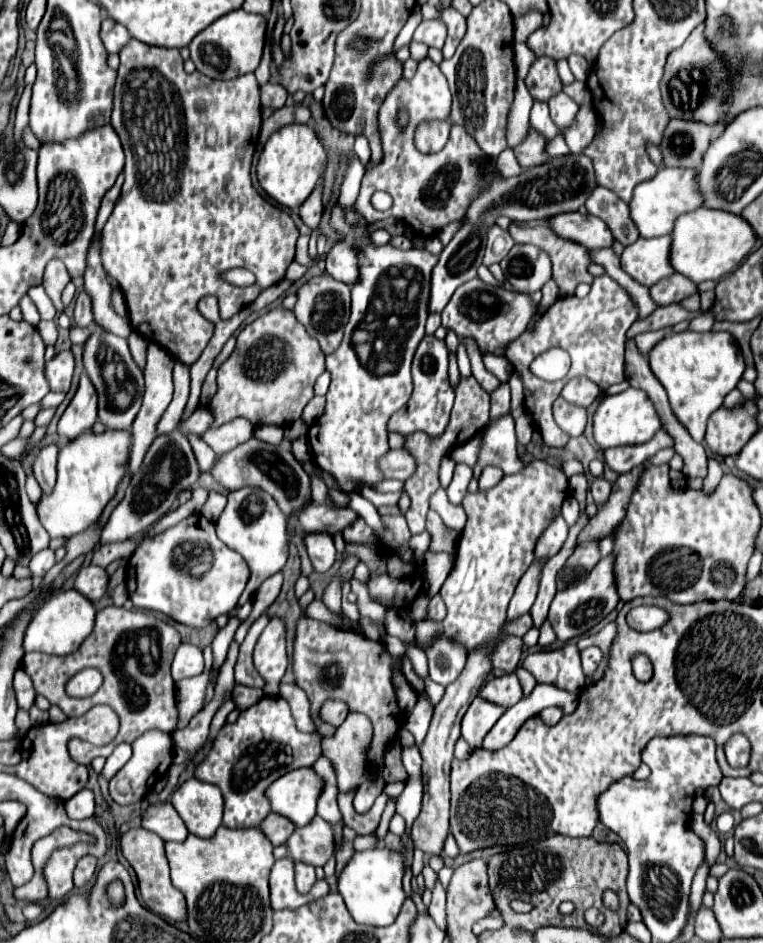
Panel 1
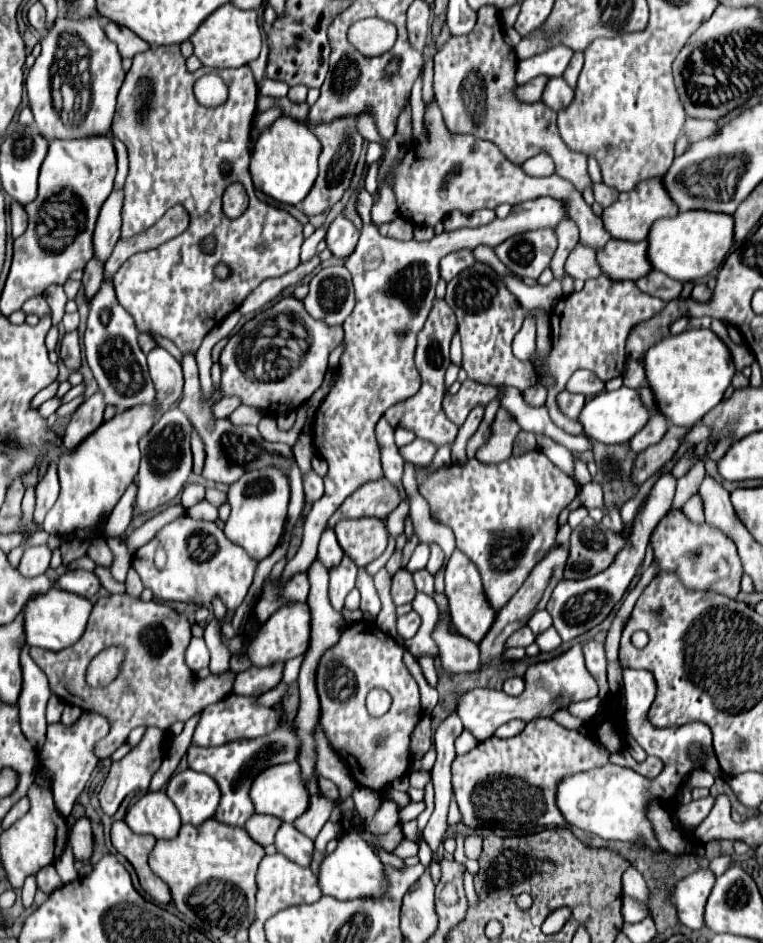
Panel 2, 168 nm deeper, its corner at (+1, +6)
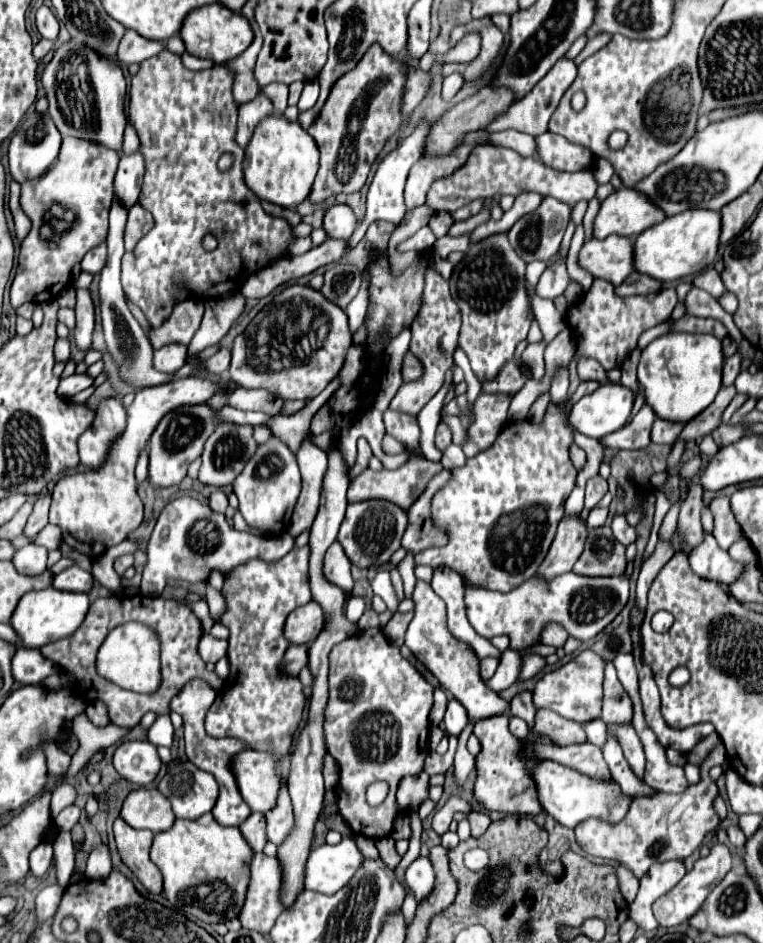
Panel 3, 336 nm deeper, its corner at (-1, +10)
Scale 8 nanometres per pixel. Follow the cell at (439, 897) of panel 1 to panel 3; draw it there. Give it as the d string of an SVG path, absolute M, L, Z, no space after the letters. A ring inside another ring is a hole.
M451 699L447 705L447 713L443 719L443 727L447 735L459 735L463 727L467 725L467 711L463 705L459 705L457 699Z

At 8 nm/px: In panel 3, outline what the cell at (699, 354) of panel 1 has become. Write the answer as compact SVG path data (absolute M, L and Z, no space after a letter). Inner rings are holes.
M667 333L643 349L637 379L643 385L645 403L657 417L687 423L713 403L721 389L721 369L723 349L719 339L713 335Z

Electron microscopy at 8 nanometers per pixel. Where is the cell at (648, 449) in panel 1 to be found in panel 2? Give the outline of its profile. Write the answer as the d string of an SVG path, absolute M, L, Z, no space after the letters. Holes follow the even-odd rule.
M653 415L651 421L629 441L629 447L635 453L639 453L639 451L659 443L661 437L665 435L665 431L667 431L667 419L663 415Z

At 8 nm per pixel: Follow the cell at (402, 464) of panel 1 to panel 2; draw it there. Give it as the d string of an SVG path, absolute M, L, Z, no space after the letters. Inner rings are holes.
M415 439L413 443L401 447L401 449L399 449L399 455L403 457L405 463L411 463L411 465L419 467L419 465L427 465L427 463L433 459L435 451L437 451L435 445L431 445L431 443L427 443L427 441Z

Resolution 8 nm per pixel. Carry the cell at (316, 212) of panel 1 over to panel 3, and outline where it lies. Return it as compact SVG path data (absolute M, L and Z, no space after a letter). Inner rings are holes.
M371 45L363 59L333 85L319 117L307 129L321 153L319 171L309 193L311 203L321 203L339 193L355 193L365 185L373 161L405 121L401 113L405 83L407 67L387 55L381 45Z

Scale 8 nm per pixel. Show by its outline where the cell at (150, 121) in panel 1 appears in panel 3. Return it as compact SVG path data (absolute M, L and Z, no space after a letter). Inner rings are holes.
M167 49L157 57L143 61L139 73L131 79L129 125L139 133L139 151L145 153L147 165L139 205L153 215L155 227L135 245L133 251L123 255L121 283L125 295L143 311L151 327L159 327L169 317L177 305L177 291L181 287L189 289L189 293L195 293L193 297L199 299L237 293L251 273L261 269L269 259L283 255L287 241L291 239L287 221L267 215L259 199L249 193L245 185L241 171L243 149L235 143L239 107L235 105L229 89L229 85L233 85L231 79L233 77L229 77L229 71L223 65L213 65L205 71L189 71L183 67L181 57ZM225 153L233 155L233 165L229 171L219 171L217 161ZM207 233L219 233L219 245L215 251L205 251L201 245L201 239Z

